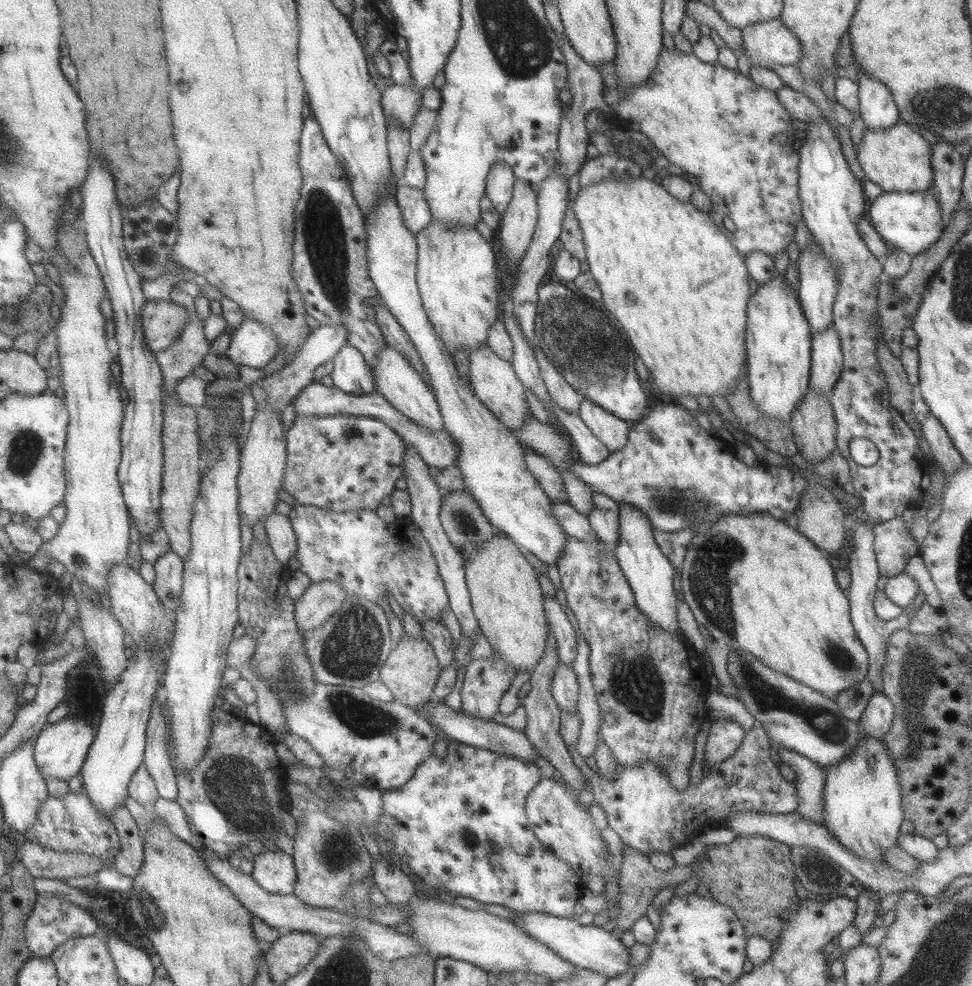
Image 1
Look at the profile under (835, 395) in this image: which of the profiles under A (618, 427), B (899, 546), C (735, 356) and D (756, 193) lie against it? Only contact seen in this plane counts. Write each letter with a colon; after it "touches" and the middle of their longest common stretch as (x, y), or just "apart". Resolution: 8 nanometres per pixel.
A: apart
B: touches (888, 519)
C: apart
D: touches (797, 185)

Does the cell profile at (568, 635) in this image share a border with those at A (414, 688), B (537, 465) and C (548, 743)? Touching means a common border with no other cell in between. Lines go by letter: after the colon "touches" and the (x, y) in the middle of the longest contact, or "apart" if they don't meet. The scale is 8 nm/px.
A: apart
B: apart
C: touches (554, 641)

